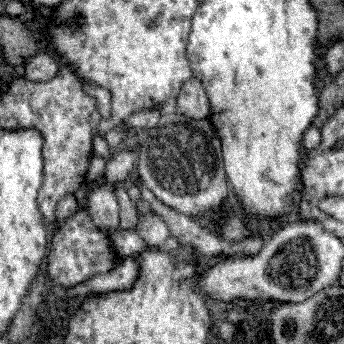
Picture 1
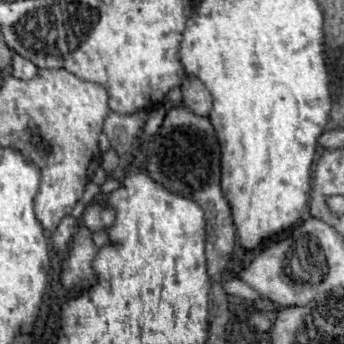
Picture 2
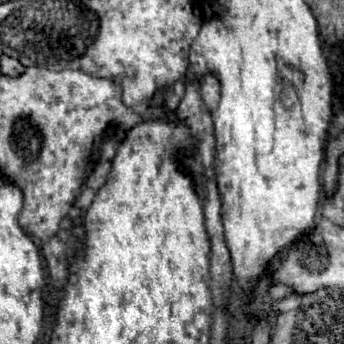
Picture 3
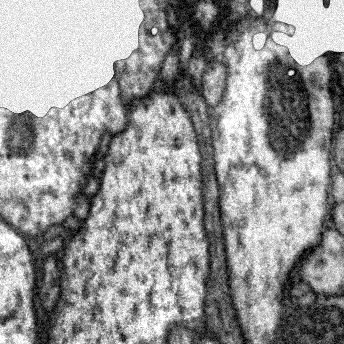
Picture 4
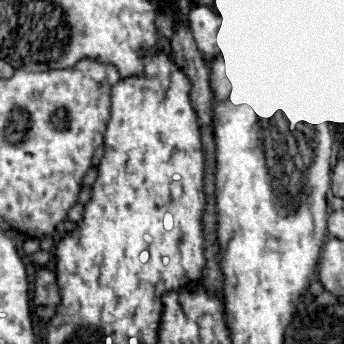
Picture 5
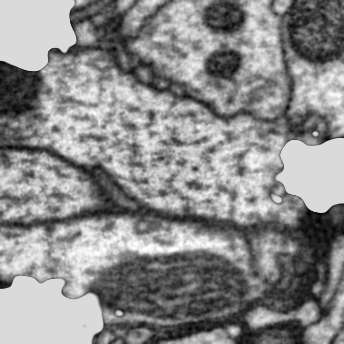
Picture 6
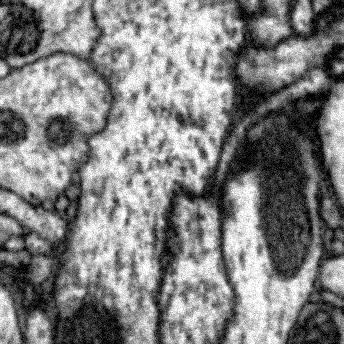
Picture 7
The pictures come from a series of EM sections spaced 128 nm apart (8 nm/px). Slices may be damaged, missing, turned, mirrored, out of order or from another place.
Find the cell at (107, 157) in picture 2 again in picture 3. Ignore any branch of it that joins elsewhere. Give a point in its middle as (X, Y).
(98, 178)

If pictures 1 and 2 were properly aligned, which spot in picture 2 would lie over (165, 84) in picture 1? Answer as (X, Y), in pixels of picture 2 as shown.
(164, 82)

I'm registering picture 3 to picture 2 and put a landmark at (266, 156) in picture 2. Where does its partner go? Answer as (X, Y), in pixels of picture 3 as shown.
(264, 159)

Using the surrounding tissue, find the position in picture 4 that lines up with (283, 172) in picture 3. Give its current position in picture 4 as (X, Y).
(283, 170)

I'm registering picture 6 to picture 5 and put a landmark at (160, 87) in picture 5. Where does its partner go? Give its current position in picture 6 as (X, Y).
(257, 163)

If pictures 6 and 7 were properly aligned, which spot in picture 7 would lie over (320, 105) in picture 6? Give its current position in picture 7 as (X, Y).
(100, 27)

